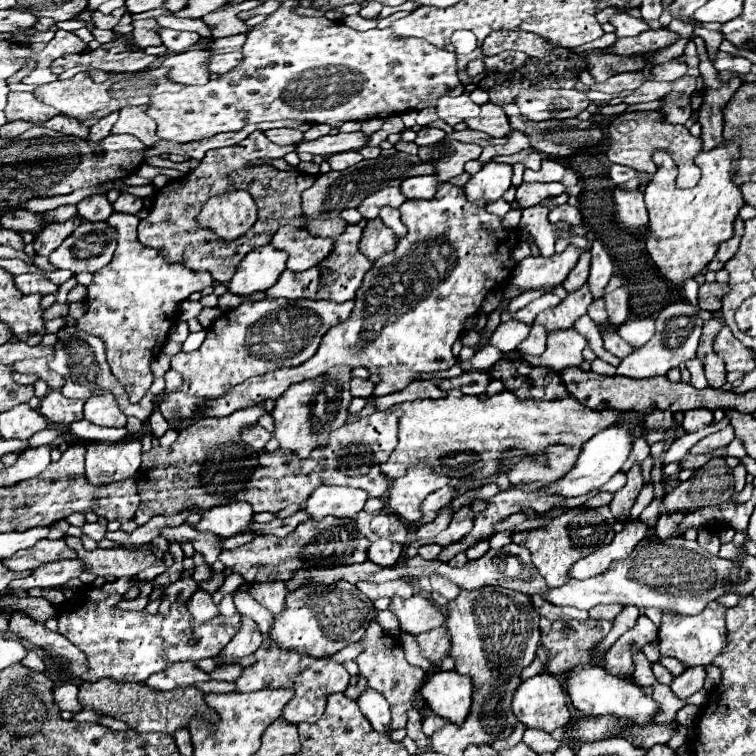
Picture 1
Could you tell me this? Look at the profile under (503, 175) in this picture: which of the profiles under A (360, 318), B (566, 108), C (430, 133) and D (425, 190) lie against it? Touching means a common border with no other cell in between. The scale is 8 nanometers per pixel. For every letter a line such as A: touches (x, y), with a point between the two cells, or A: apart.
A: touches (472, 199)
B: apart
C: apart
D: apart

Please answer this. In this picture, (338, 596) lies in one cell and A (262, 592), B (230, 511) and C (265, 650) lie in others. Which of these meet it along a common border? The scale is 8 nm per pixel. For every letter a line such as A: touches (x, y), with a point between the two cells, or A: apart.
A: touches (284, 605)
B: apart
C: touches (295, 649)

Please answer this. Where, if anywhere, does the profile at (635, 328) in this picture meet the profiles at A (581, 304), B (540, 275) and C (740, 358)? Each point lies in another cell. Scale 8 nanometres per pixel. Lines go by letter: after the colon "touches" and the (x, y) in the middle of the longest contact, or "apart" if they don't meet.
A: apart
B: apart
C: apart

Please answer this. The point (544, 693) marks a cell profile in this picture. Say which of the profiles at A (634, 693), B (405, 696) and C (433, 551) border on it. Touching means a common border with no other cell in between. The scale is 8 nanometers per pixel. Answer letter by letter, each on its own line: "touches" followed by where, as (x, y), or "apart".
A: touches (565, 690)
B: apart
C: apart

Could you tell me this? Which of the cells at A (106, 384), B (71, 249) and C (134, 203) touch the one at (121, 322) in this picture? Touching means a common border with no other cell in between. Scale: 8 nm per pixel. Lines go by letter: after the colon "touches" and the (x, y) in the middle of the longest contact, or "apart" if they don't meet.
A: touches (104, 351)
B: touches (115, 248)
C: touches (124, 212)

